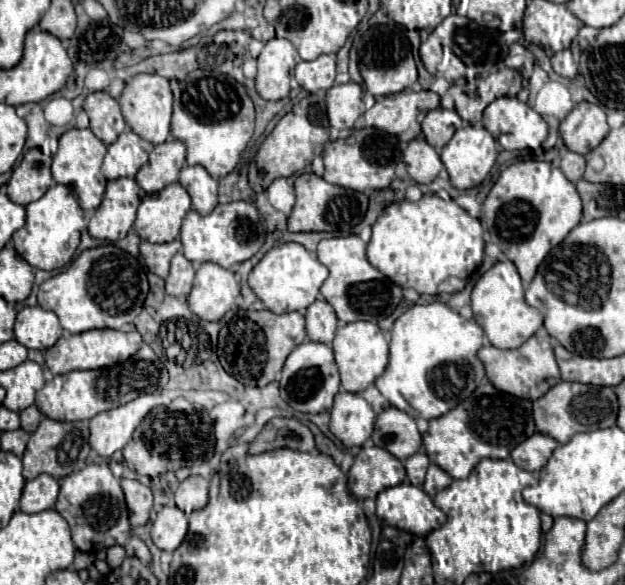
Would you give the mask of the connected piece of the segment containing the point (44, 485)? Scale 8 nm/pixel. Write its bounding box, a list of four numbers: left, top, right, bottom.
[21,474,59,514]

